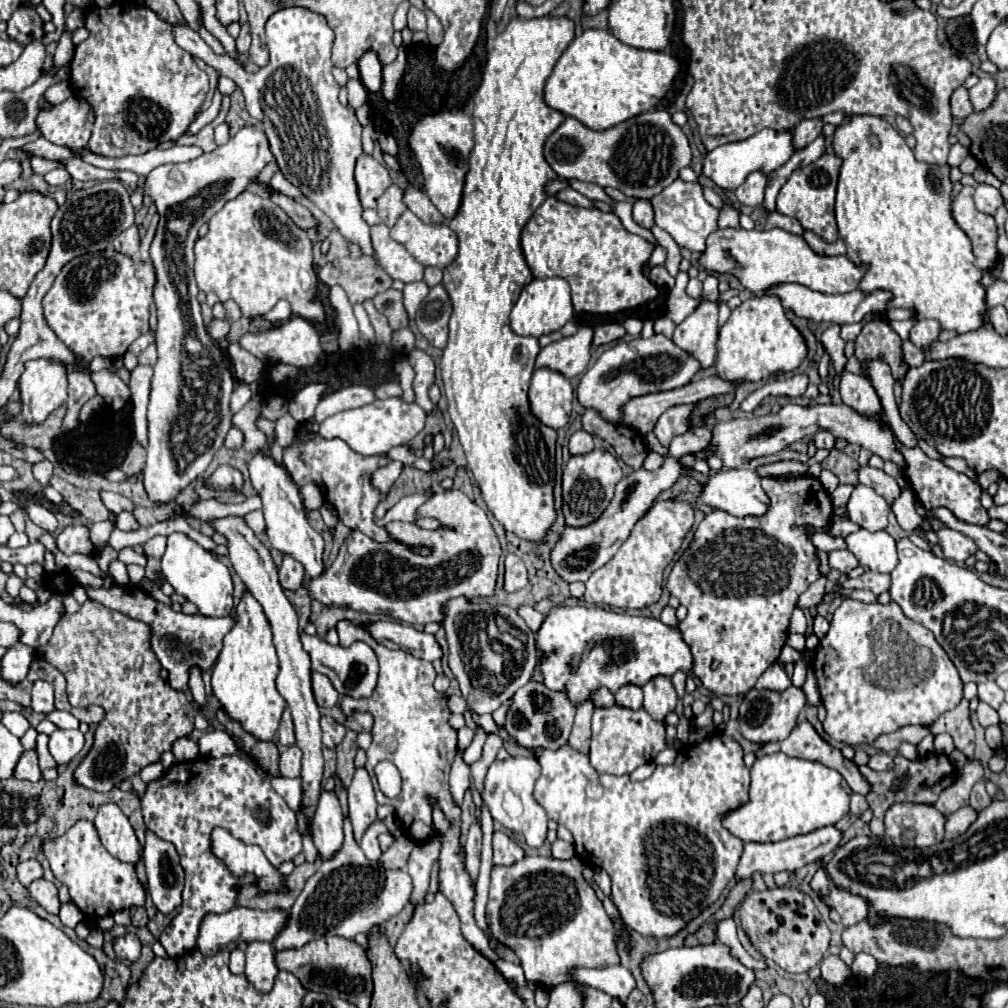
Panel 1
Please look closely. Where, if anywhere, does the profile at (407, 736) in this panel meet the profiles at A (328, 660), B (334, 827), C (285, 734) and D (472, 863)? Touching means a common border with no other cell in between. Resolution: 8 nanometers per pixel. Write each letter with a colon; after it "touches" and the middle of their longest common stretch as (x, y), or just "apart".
A: touches (377, 664)
B: apart
C: apart
D: touches (464, 862)

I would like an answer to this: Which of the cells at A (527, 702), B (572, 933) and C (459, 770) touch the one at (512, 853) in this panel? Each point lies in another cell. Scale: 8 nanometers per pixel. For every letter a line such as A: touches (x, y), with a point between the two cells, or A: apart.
A: apart
B: touches (510, 865)
C: apart

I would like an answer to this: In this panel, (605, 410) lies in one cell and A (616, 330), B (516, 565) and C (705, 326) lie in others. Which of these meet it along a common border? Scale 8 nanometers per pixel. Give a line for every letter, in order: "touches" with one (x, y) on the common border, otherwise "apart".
A: touches (619, 339)
B: apart
C: touches (687, 352)

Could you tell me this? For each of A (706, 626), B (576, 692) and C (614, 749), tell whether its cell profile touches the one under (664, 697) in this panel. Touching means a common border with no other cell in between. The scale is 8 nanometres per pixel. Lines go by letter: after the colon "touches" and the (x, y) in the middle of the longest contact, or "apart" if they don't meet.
A: apart
B: touches (654, 678)
C: touches (651, 715)

